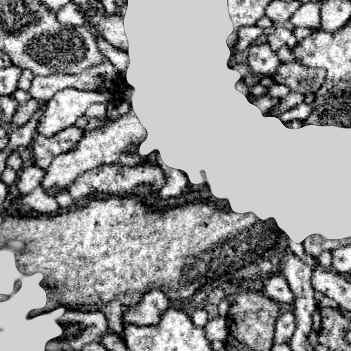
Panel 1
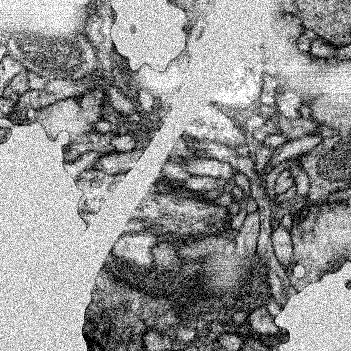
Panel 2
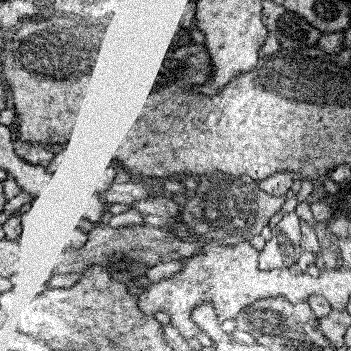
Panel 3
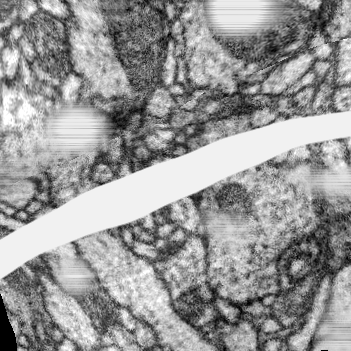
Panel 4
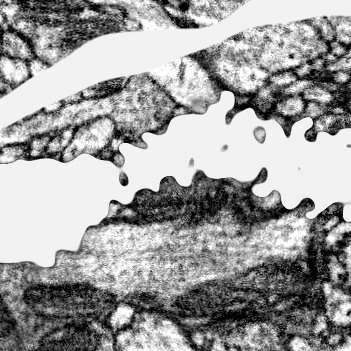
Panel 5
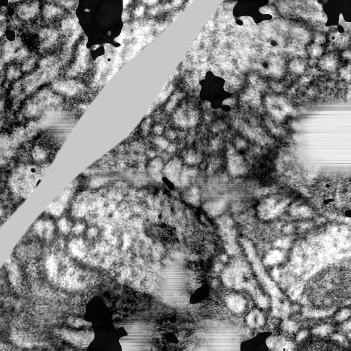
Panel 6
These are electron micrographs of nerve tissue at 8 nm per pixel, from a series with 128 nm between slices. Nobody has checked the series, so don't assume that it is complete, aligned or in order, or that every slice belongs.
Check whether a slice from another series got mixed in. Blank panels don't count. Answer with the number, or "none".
none

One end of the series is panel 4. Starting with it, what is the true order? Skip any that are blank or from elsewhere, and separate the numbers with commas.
4, 6, 2, 1, 5, 3

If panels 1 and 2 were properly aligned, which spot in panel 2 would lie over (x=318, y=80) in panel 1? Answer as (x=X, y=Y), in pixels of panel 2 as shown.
(x=346, y=129)

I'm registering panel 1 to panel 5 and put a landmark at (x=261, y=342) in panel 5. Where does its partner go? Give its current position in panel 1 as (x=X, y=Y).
(x=263, y=298)

